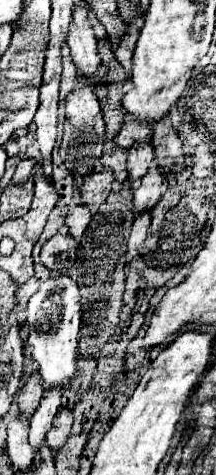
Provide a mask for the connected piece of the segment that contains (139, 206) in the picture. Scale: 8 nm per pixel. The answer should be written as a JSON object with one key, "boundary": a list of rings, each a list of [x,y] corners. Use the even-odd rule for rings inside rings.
{"boundary":[[[152,165],[146,177],[142,177],[140,187],[134,191],[134,211],[136,213],[150,211],[160,197],[162,197],[162,175],[158,173],[156,165]]]}

